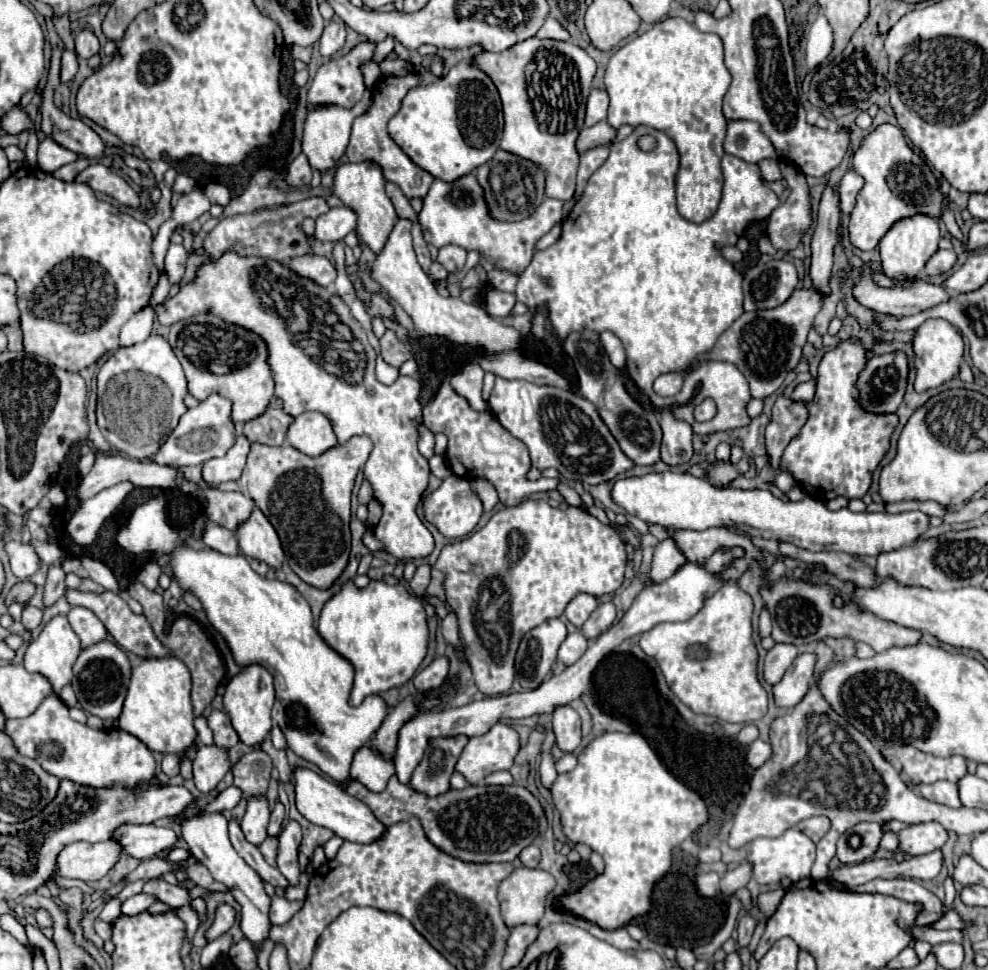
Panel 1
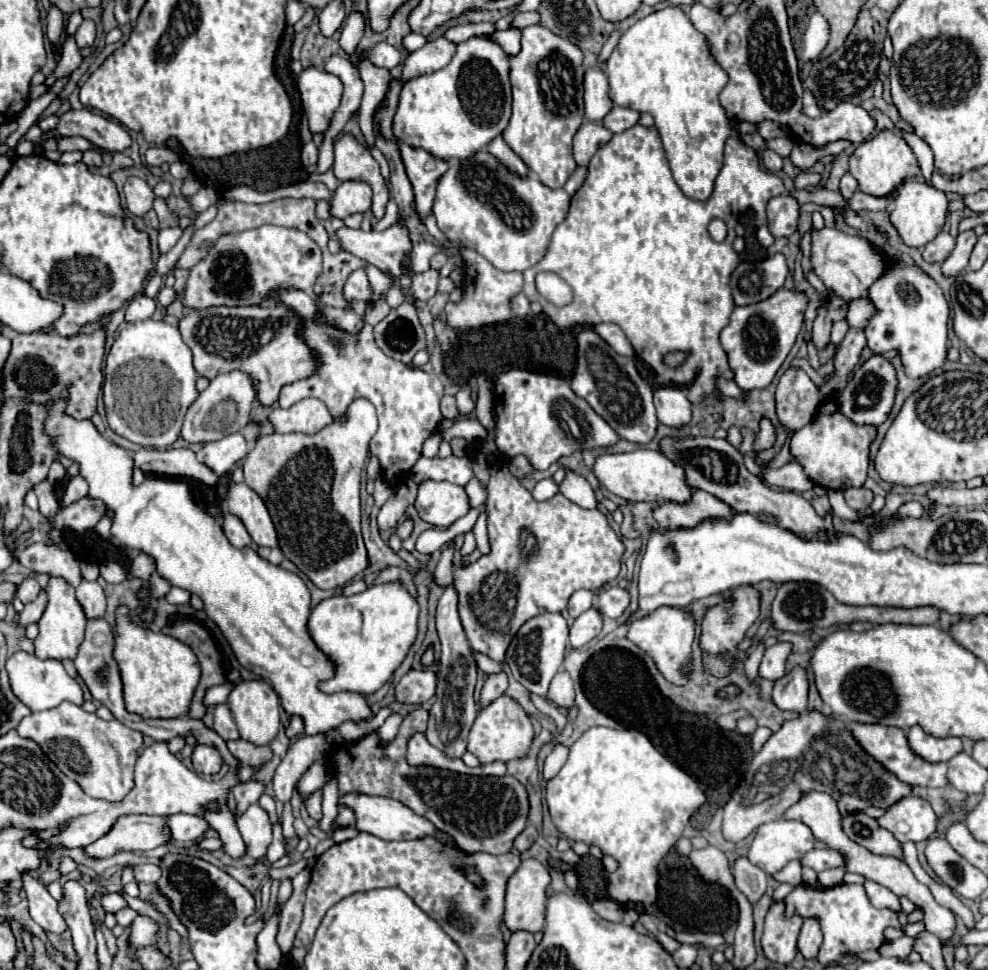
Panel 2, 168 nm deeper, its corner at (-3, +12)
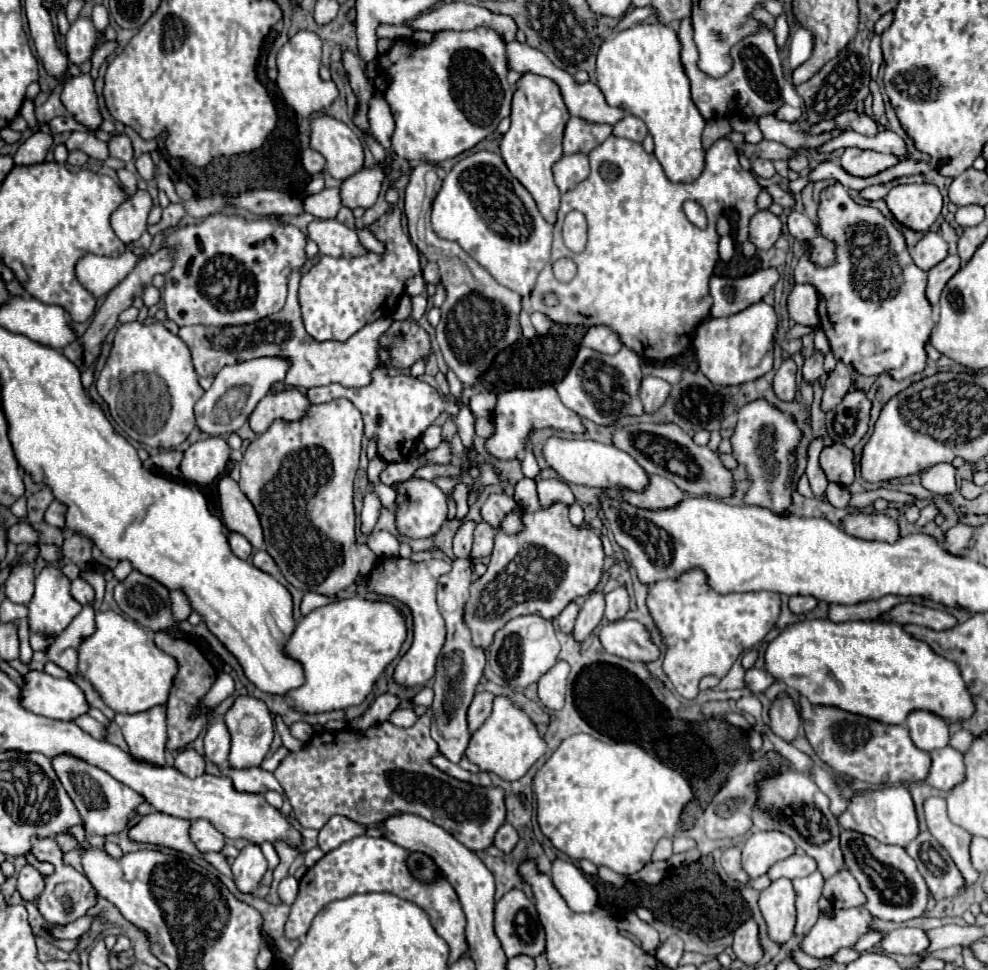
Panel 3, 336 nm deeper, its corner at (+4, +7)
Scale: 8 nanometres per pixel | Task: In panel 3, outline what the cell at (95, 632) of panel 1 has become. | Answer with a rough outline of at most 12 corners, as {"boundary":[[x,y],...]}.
{"boundary":[[82,579],[72,581],[70,593],[80,605],[94,601],[94,589]]}

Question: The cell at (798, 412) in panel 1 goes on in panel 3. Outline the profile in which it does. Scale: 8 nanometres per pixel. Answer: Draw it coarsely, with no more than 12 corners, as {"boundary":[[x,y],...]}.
{"boundary":[[786,359],[772,387],[782,401],[796,397],[796,365]]}

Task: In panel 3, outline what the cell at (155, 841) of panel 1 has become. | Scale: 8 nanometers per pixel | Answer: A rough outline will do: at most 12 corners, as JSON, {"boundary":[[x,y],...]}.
{"boundary":[[192,821],[192,843],[200,851],[220,851],[224,835],[210,821]]}

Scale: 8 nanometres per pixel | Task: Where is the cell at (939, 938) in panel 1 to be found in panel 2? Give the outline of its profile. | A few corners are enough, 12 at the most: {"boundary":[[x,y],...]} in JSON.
{"boundary":[[865,880],[863,888],[875,908],[901,910],[891,890]]}

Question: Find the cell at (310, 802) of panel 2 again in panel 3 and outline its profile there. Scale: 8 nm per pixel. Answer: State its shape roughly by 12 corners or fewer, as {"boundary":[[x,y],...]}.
{"boundary":[[428,715],[316,733],[274,771],[302,827],[414,813],[470,851],[504,791],[430,763]]}

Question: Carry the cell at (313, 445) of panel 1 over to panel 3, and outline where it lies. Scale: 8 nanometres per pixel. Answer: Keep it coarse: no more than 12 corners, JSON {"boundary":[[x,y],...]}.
{"boundary":[[286,389],[266,395],[252,411],[252,431],[266,433],[276,419],[298,421],[310,401]]}

